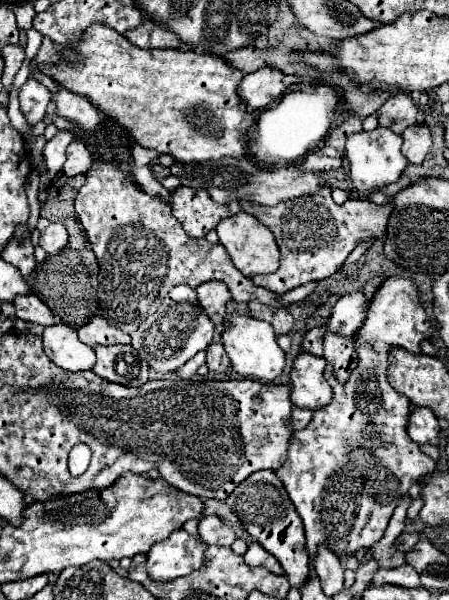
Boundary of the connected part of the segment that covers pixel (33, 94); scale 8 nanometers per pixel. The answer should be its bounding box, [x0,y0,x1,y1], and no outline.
[19,77,51,125]

